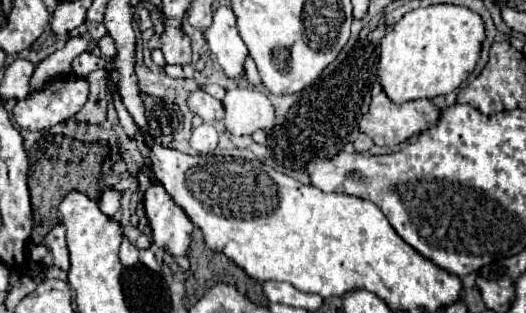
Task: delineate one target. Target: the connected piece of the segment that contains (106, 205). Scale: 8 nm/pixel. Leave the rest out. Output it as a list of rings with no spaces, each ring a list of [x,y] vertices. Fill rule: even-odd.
[[[117,190],[103,192],[103,196],[99,198],[101,212],[105,212],[105,216],[115,216],[115,212],[119,210],[119,200],[121,200],[121,194]]]

